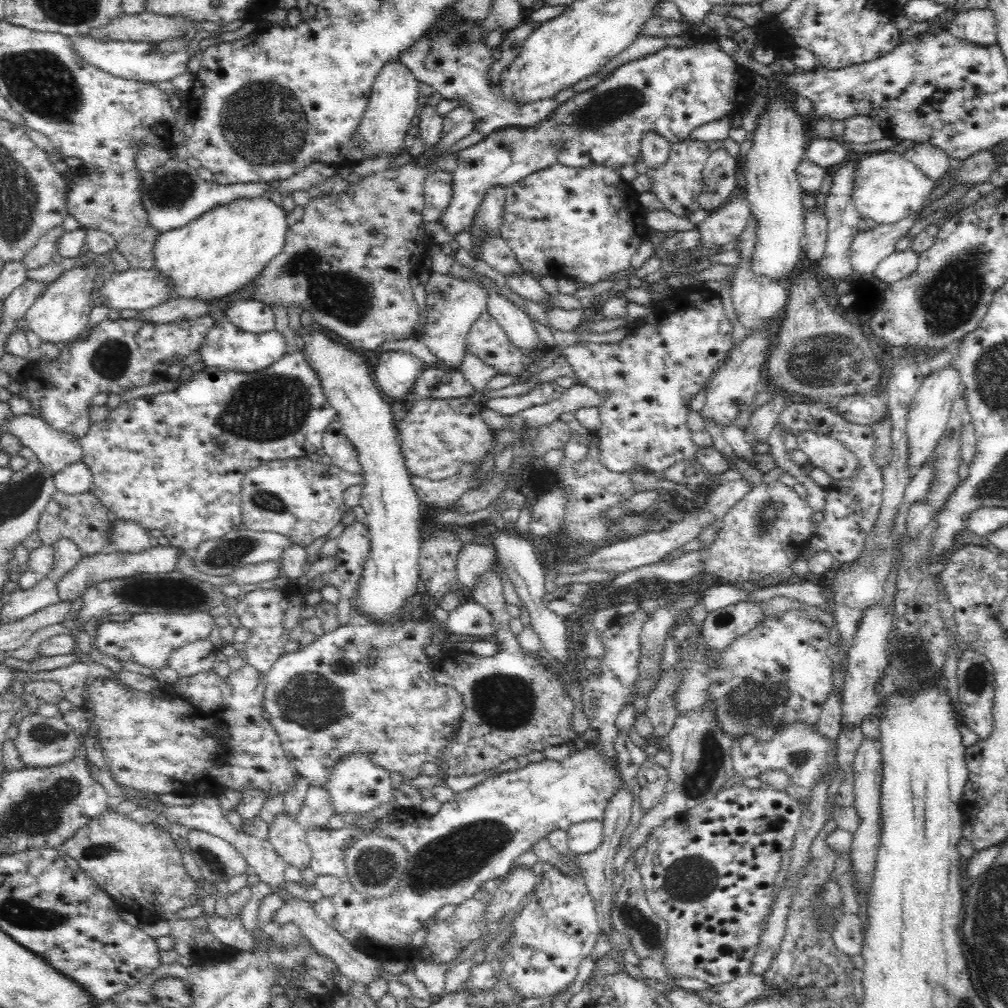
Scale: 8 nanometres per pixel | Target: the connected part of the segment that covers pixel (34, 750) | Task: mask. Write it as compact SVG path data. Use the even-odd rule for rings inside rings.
M31 713L17 724L17 728L15 747L20 760L29 768L56 766L70 761L74 758L74 752L80 748L76 731L59 716L46 718L38 713Z

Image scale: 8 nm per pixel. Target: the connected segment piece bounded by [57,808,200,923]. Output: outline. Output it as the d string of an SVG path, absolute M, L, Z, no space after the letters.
M108 808L57 851L74 858L88 877L94 878L122 908L135 913L141 923L157 919L171 922L178 910L200 905L197 884L185 870L176 842L168 829L157 824L139 824Z

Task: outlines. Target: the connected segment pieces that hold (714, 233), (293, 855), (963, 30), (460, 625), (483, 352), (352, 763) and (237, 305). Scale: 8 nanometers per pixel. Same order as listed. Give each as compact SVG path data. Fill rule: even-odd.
M737 190L728 203L709 214L698 226L700 248L724 246L737 238L750 218L745 191Z
M281 813L269 823L268 840L286 866L304 870L310 865L312 852L306 831L291 816Z
M968 8L959 12L947 30L952 36L972 44L988 46L997 42L996 19L988 8Z
M468 601L449 612L448 620L440 623L436 632L464 634L484 638L495 634L496 625L490 611L480 603Z
M489 311L482 312L478 321L470 328L466 349L466 352L484 361L496 373L514 377L519 377L531 364L540 362L553 350L543 341L537 344L534 351L514 347ZM530 356L534 358L530 359Z
M354 752L354 754L340 758L332 766L323 788L328 791L334 806L333 816L340 815L344 818L349 813L364 815L372 810L378 810L382 804L389 803L393 797L390 782L390 773L387 770L376 766L365 754Z
M236 300L222 313L245 334L263 335L276 328L276 318L270 306L257 300Z

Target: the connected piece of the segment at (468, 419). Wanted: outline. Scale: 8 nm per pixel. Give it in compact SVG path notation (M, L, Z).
M471 397L413 401L408 414L396 423L399 445L411 477L440 481L458 475L463 465L482 463L491 450L494 432L482 419Z

